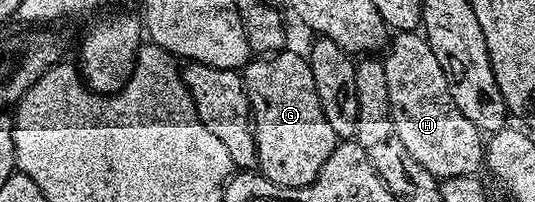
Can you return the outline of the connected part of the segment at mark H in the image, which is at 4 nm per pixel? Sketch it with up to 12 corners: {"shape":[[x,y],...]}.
{"shape":[[419,32],[383,54],[402,147],[437,179],[479,174],[482,134]]}

